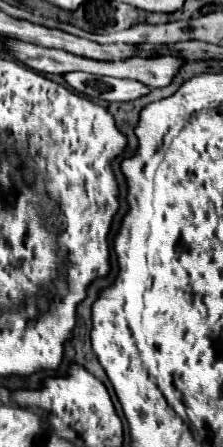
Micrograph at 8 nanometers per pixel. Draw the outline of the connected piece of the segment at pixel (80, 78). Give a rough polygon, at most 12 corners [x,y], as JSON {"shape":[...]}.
{"shape":[[67,72],[65,82],[89,98],[127,102],[149,92],[137,80]]}

